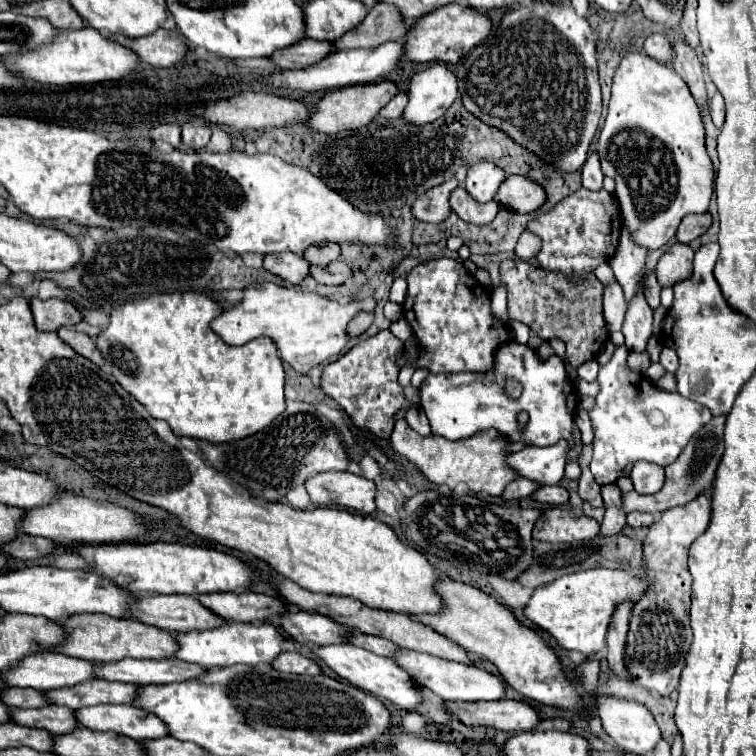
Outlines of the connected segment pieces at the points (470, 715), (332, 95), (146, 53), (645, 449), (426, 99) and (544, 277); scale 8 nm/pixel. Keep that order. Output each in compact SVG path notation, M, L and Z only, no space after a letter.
M497 700L497 702L447 702L447 708L463 722L473 726L491 726L505 732L535 730L543 720L539 712L521 700Z
M377 82L377 84L359 84L359 86L345 86L333 92L327 92L315 106L313 116L309 116L307 126L321 134L337 134L343 130L357 130L369 124L377 112L397 94L397 86L393 82Z
M157 30L155 34L143 38L125 38L125 36L109 36L111 40L131 48L137 52L141 62L151 64L155 68L171 68L179 64L187 54L187 42L177 30Z
M619 346L609 364L601 366L597 378L601 390L589 412L595 430L591 474L601 486L617 482L617 478L639 460L669 466L679 458L691 436L713 418L703 404L679 396L679 392L665 392L643 374L631 372L627 366L627 354L627 348Z
M431 64L411 78L403 120L409 124L429 124L445 114L457 98L457 78L445 64Z
M519 258L501 262L499 274L501 284L507 288L509 318L527 324L543 340L561 338L567 346L567 364L579 368L581 364L585 364L587 360L595 360L599 352L603 352L605 344L609 342L609 328L601 312L601 298L605 286L601 286L595 274L589 274L583 282L583 278L545 272Z

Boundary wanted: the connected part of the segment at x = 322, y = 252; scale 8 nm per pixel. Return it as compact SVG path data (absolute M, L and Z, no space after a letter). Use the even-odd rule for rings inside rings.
M323 244L323 246L309 246L303 254L303 258L309 262L309 264L315 264L315 266L325 266L333 260L339 260L341 256L341 248L337 244Z

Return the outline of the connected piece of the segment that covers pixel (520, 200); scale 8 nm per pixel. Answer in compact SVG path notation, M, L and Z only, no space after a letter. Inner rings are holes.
M507 176L493 200L495 202L501 200L505 208L515 210L519 214L529 214L543 206L543 202L547 200L547 194L543 188L539 188L537 182L525 176Z

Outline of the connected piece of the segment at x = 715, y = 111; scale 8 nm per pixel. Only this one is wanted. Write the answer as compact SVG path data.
M715 92L709 100L709 112L711 112L711 118L713 118L713 124L717 128L723 126L723 120L725 120L725 104L723 104L723 96L719 92Z

